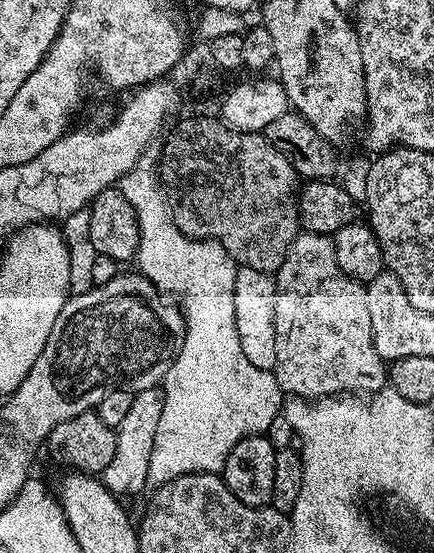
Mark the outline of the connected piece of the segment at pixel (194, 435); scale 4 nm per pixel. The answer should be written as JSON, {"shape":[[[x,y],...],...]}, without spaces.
{"shape":[[[151,152],[141,155],[135,162],[135,167],[119,179],[117,190],[127,202],[137,223],[137,245],[133,253],[135,262],[139,265],[136,266],[138,273],[154,282],[160,291],[172,290],[175,294],[183,294],[183,343],[179,345],[175,362],[161,383],[163,407],[161,420],[157,420],[157,432],[153,435],[153,453],[149,455],[147,481],[152,487],[158,488],[164,482],[171,482],[186,474],[219,474],[229,452],[233,452],[233,444],[254,434],[266,435],[269,424],[280,417],[285,395],[272,371],[257,368],[257,364],[252,364],[245,357],[245,352],[241,352],[233,308],[236,262],[220,242],[187,238],[179,231],[171,218],[171,209],[167,206],[167,199],[161,189],[156,155],[151,155]]]}

